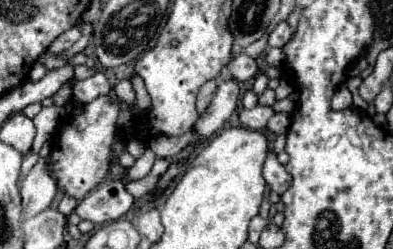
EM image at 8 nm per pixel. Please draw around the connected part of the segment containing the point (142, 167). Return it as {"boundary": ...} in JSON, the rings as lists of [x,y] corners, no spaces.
{"boundary":[[[148,148],[148,150],[136,160],[136,164],[130,168],[130,172],[128,172],[126,178],[128,178],[128,180],[140,180],[140,178],[144,178],[144,176],[150,172],[154,160],[156,160],[156,156],[154,156],[154,152]]]}

